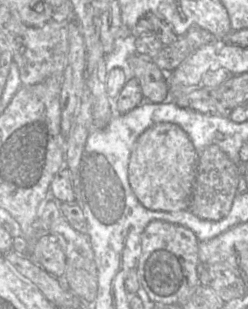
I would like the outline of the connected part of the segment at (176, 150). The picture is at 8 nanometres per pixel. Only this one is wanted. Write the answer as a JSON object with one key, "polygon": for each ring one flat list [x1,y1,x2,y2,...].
{"polygon":[[160,122,139,135,131,151,128,181,139,202,153,211,188,210,198,166,198,154,188,134,177,124]]}

